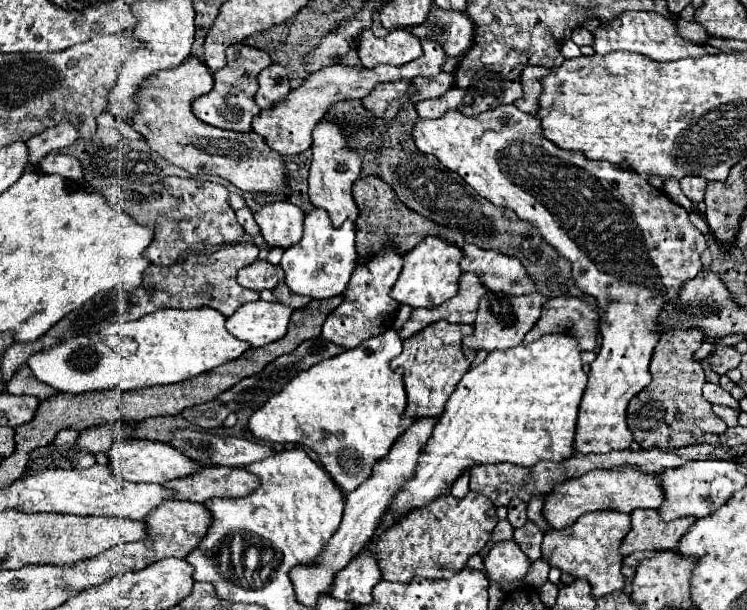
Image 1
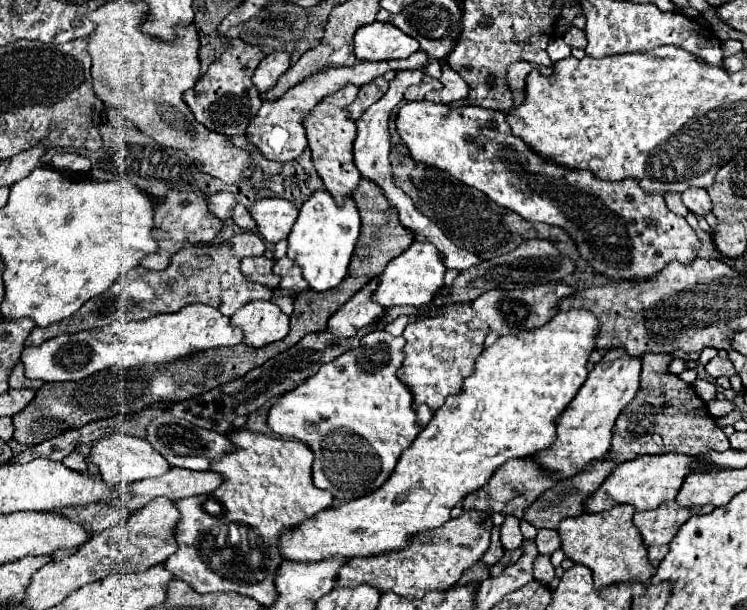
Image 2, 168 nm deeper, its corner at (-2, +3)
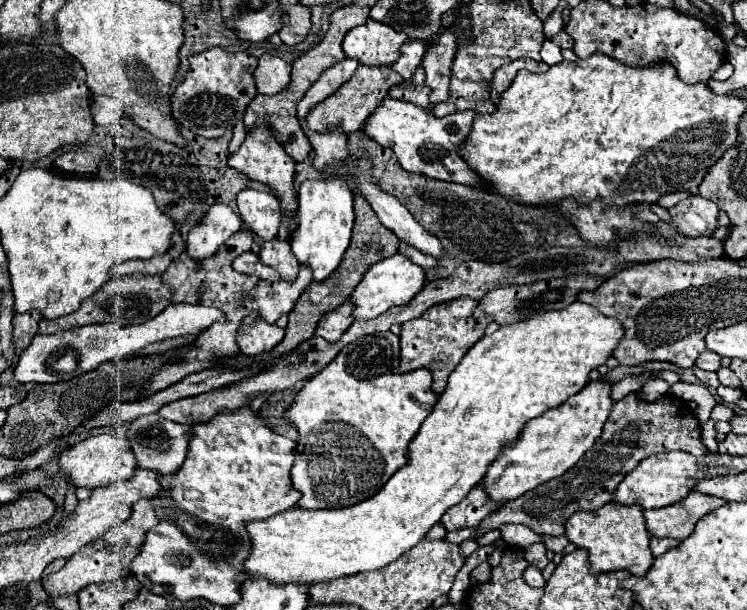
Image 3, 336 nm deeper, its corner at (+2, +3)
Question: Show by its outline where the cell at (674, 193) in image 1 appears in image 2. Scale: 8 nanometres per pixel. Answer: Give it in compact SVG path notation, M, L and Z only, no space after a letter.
M669 194L669 196L665 196L665 202L667 202L667 206L673 210L673 212L677 212L677 214L681 214L681 216L687 216L689 214L689 210L687 210L687 206L683 206L683 202L681 202L681 194Z

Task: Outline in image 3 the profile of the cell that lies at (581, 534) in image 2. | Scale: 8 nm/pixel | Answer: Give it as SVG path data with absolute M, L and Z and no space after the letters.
M609 502L593 512L575 512L565 524L565 536L577 546L587 548L591 554L591 574L629 570L635 576L645 576L653 566L653 554L649 550L649 534L643 522L641 506L623 506Z

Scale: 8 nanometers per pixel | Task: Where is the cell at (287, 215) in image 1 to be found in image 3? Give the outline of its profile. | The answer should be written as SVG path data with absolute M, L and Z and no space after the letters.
M247 188L237 194L237 208L243 222L261 240L271 240L277 236L281 214L275 196L271 196L269 192L257 192Z

